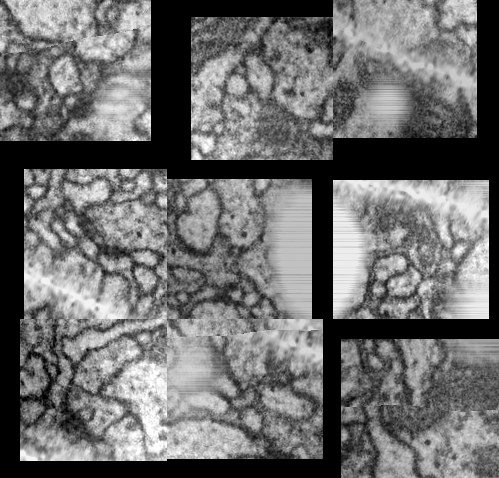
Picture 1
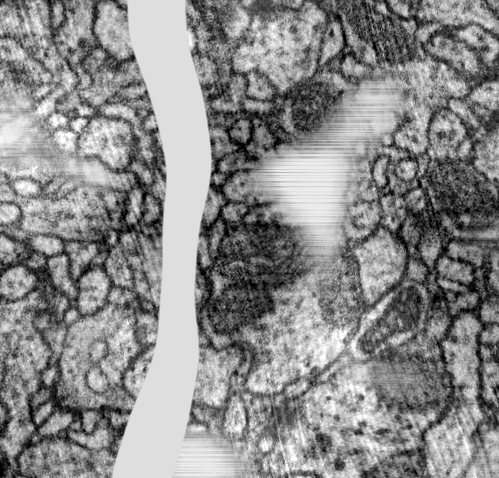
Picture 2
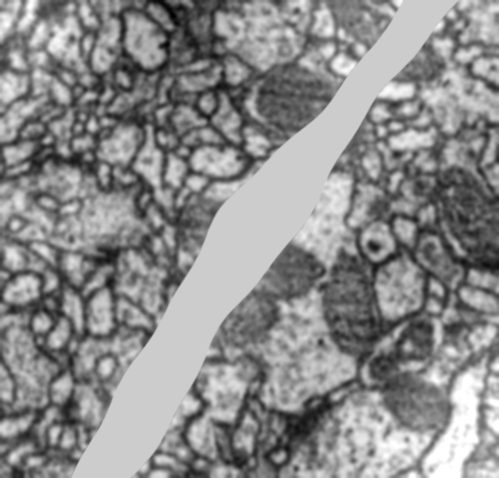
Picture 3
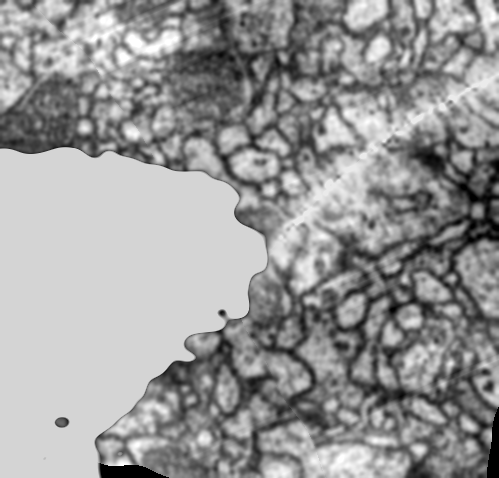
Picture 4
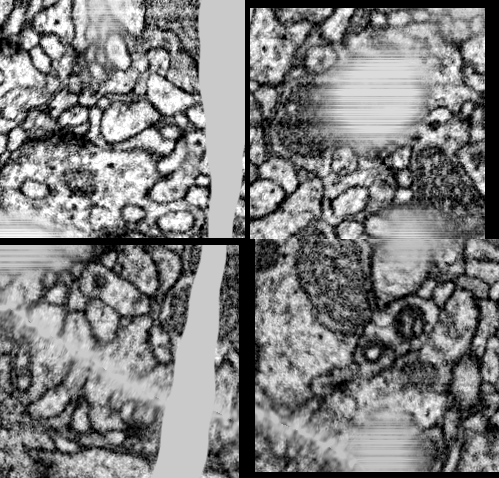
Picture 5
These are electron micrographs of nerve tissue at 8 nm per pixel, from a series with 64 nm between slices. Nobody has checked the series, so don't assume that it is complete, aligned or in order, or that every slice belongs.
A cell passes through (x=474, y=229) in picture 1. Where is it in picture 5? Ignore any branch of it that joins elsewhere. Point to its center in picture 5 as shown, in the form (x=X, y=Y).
(x=378, y=226)

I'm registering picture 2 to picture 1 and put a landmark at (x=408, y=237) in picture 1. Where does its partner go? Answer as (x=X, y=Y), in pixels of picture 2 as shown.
(x=446, y=224)

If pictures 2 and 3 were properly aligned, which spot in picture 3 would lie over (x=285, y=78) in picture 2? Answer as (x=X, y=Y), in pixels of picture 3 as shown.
(x=259, y=64)

